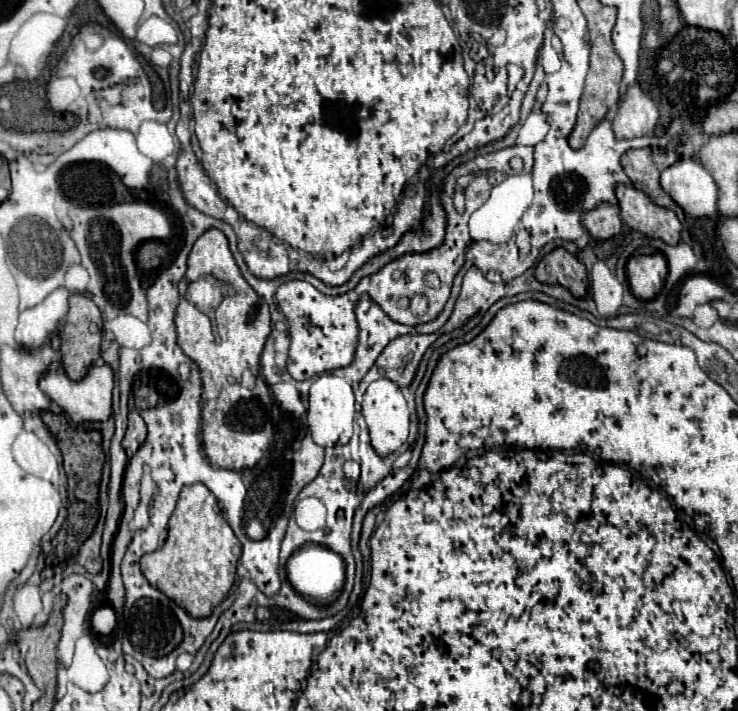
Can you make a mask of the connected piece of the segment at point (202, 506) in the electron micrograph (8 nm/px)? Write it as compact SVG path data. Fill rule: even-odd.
M195 483L183 487L169 521L169 537L161 549L141 557L141 571L153 587L163 591L191 617L209 617L231 591L239 557L241 543L223 519L215 495L203 483Z

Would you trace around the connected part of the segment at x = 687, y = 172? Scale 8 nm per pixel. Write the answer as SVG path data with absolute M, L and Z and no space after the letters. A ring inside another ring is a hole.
M683 157L673 167L667 167L661 173L661 187L691 217L709 217L717 211L717 185L699 159Z

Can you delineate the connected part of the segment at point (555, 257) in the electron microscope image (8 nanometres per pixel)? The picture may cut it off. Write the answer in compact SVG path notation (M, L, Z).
M555 249L545 255L537 269L535 277L545 285L561 285L573 293L573 297L583 297L587 293L587 271L585 265L565 249Z

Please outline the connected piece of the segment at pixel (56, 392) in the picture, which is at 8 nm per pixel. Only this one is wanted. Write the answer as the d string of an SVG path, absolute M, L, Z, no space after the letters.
M53 361L39 379L41 391L45 391L73 421L107 421L111 417L111 391L113 391L113 371L107 363L91 365L81 381L71 381L59 361Z

